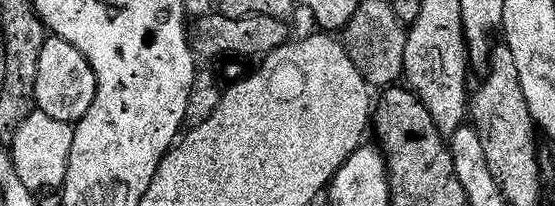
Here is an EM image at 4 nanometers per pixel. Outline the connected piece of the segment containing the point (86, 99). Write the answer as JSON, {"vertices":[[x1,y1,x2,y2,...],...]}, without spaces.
{"vertices":[[48,37,41,48,41,60,37,64,37,80,35,81,35,97,33,99,38,113,53,116,53,120,61,120,78,124,93,108,93,100,97,96,97,76,77,48,63,38]]}

